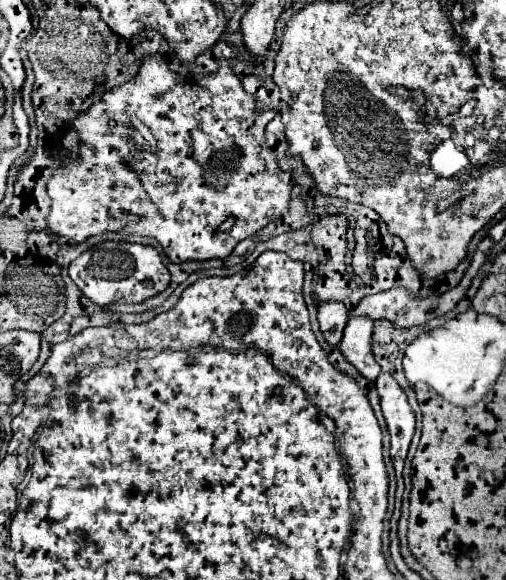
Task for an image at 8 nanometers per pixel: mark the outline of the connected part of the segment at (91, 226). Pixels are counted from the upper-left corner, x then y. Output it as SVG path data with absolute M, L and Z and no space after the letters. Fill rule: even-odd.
M146 57L146 61L142 61L136 77L132 81L128 81L126 85L120 85L112 91L102 93L100 103L90 105L90 109L78 113L78 119L72 121L74 131L80 137L78 143L78 157L74 159L66 159L60 161L62 157L58 157L56 161L64 165L66 171L54 171L54 177L50 177L46 189L48 189L48 197L52 199L52 207L48 213L48 229L54 235L62 235L74 241L84 241L90 235L98 235L104 231L118 231L118 233L138 233L138 235L148 235L154 237L164 253L168 255L168 259L172 263L182 263L182 261L204 261L204 259L224 259L232 253L232 249L236 247L236 243L240 243L242 239L254 235L256 231L260 231L262 227L266 227L270 221L276 221L278 217L282 217L288 211L290 205L290 191L292 191L292 173L290 171L282 171L278 167L278 161L272 153L272 149L266 145L266 135L264 129L266 125L274 119L274 109L258 109L254 97L250 97L250 93L244 91L240 77L232 71L230 61L220 59L218 61L218 71L206 75L202 81L192 81L190 85L186 85L184 77L172 69L168 69L166 61L162 61L162 57ZM226 221L234 221L234 225L230 229L218 231L218 227Z

